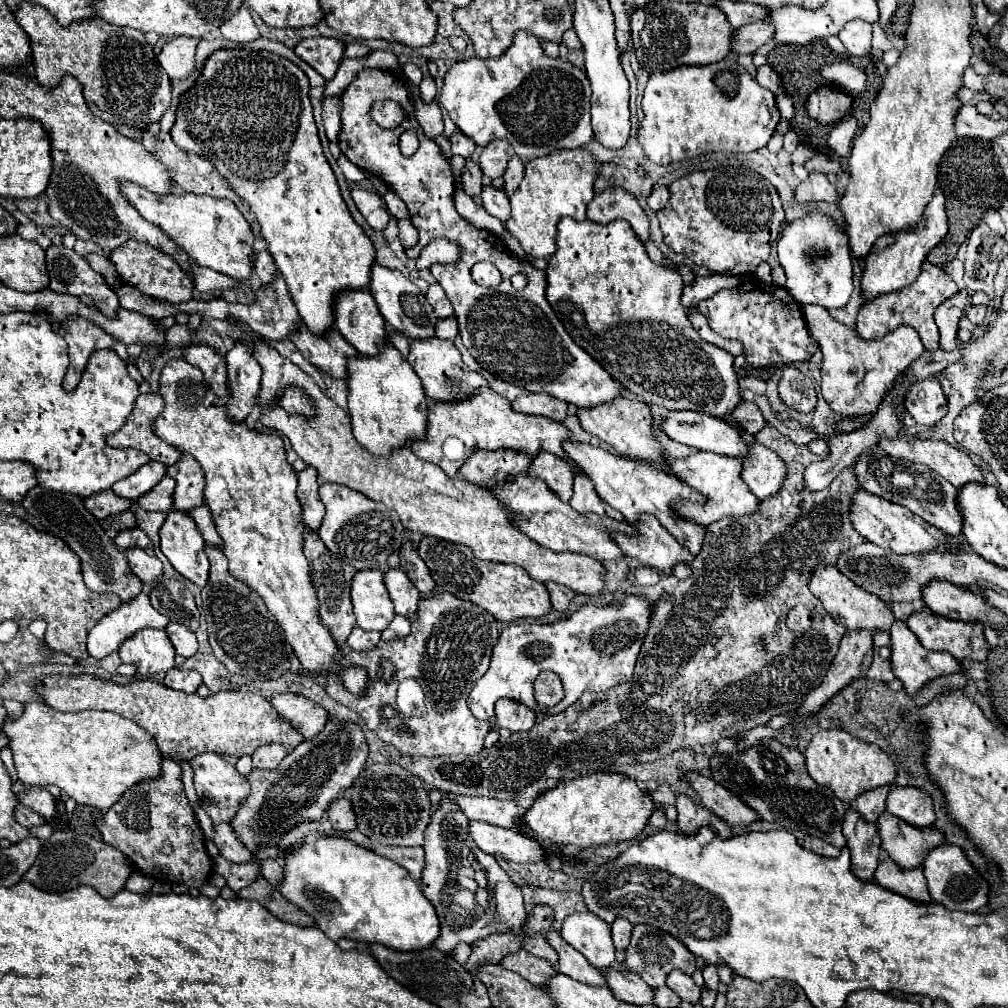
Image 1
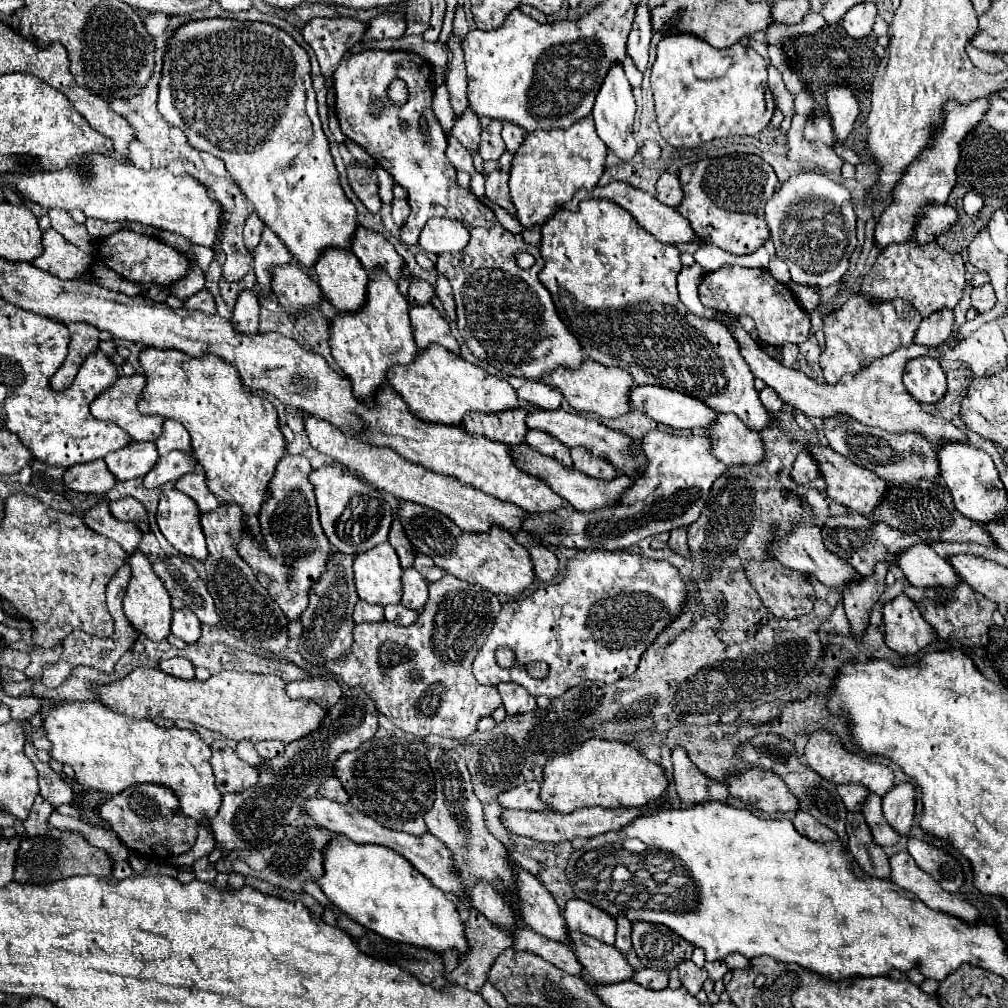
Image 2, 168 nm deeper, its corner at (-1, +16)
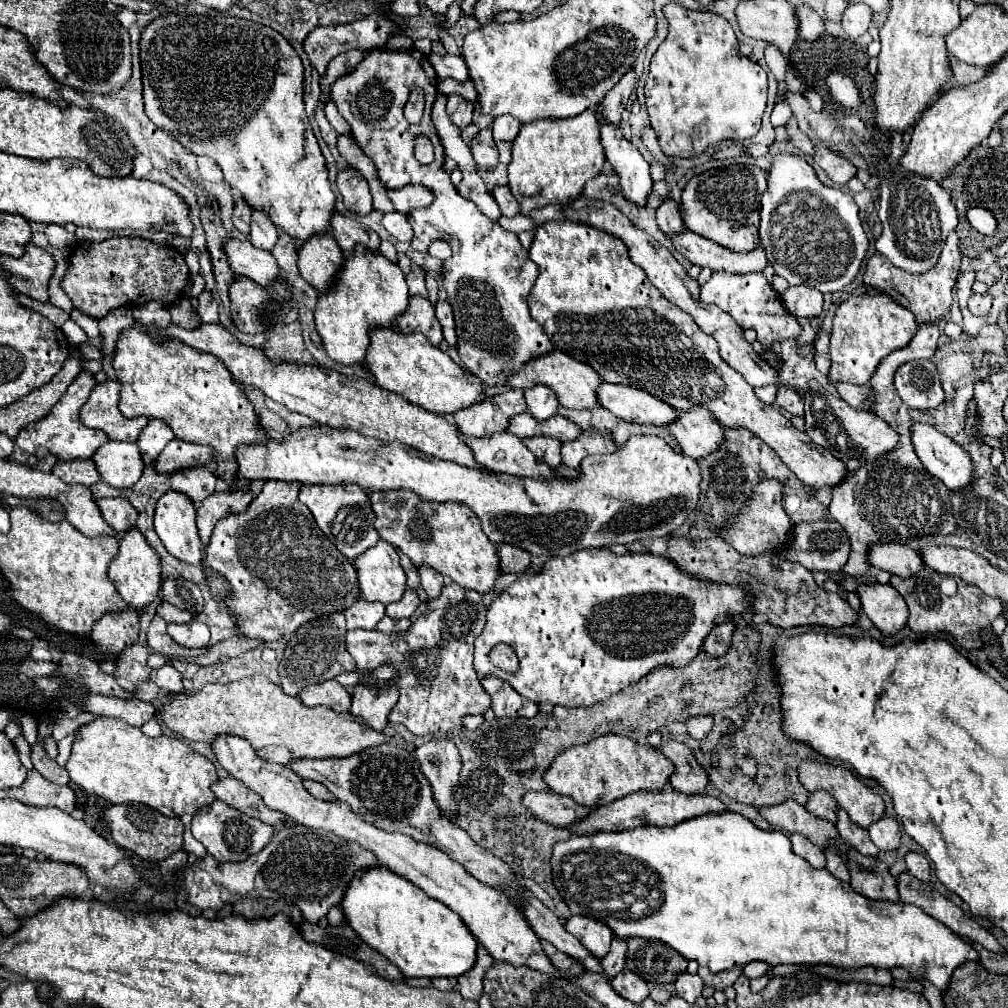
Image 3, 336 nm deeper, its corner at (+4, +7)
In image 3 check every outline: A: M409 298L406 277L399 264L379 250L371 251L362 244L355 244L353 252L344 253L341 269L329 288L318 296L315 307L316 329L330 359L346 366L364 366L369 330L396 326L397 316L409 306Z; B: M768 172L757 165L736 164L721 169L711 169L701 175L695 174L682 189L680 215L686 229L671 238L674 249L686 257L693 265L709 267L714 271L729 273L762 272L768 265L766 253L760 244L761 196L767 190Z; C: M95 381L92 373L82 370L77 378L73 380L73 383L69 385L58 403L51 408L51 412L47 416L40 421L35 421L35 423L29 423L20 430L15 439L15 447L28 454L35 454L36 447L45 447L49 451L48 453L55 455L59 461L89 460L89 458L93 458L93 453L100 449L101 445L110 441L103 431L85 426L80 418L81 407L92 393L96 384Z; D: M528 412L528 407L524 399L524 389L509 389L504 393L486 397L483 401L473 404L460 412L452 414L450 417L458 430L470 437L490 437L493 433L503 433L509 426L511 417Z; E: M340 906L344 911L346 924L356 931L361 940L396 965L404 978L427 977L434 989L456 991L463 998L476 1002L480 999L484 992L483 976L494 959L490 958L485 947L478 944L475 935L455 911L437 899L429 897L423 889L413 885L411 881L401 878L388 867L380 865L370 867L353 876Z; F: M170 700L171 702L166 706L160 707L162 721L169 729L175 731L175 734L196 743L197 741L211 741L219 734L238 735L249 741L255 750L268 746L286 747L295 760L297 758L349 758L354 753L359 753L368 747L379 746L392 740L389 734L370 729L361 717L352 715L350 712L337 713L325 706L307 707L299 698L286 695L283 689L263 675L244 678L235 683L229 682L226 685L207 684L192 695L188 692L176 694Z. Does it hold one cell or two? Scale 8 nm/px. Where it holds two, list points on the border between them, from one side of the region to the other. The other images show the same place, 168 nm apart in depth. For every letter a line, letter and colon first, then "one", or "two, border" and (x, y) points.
A: one
B: two, border (686, 229), (688, 228), (700, 236), (714, 240), (736, 252), (748, 251), (758, 246)
C: one
D: one
E: two, border (478, 944), (474, 965), (466, 972), (459, 976), (434, 977), (430, 979)
F: one

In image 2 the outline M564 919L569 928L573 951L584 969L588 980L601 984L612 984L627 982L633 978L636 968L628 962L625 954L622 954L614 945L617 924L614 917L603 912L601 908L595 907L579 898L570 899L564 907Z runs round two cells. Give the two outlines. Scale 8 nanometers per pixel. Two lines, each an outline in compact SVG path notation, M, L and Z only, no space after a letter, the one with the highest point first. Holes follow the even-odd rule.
M579 898L570 899L564 907L564 919L571 932L614 945L617 924L614 917Z
M569 931L573 951L584 969L588 980L601 984L627 982L636 968L628 962L616 945L603 944L590 936Z

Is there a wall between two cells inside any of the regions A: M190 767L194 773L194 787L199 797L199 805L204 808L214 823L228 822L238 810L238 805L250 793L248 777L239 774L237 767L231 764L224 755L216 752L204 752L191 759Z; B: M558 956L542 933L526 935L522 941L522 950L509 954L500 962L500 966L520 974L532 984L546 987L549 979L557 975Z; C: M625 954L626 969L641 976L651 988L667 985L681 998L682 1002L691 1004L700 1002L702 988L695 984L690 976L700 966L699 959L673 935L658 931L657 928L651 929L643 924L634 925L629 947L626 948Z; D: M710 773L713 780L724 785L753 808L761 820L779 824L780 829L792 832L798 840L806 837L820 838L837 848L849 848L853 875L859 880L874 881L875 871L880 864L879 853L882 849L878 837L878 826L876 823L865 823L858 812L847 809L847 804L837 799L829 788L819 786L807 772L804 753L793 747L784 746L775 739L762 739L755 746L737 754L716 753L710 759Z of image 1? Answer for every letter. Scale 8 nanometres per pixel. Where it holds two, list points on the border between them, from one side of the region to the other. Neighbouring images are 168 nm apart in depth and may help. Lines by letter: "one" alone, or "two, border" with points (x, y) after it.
A: one
B: two, border (522, 950), (524, 949), (534, 955), (544, 957), (555, 967)
C: two, border (689, 975), (680, 970), (673, 970), (667, 976), (666, 984)
D: two, border (847, 809), (841, 824), (841, 833), (845, 839), (846, 846)

